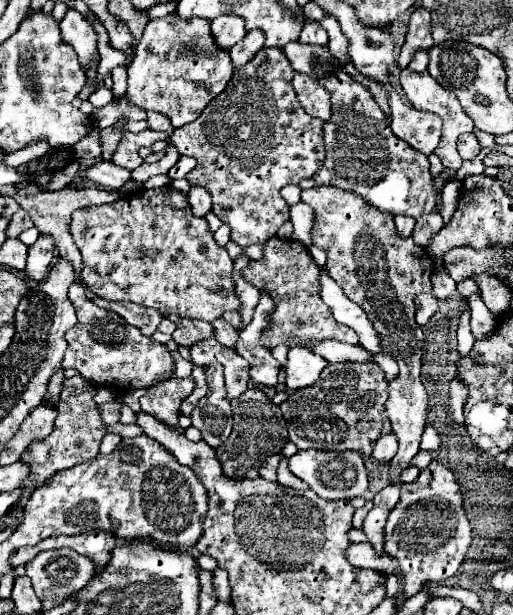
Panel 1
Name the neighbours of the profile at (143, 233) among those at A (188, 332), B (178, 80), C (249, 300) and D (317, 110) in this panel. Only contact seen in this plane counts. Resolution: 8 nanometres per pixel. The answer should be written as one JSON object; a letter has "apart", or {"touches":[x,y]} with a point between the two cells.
{"A":{"touches":[196,319]},"B":"apart","C":{"touches":[234,286]},"D":"apart"}

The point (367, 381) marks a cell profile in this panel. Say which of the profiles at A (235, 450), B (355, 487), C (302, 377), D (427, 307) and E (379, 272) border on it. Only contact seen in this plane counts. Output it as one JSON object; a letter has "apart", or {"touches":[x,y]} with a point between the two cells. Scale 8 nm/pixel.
{"A":{"touches":[285,422]},"B":{"touches":[332,450]},"C":{"touches":[313,384]},"D":"apart","E":{"touches":[384,407]}}

